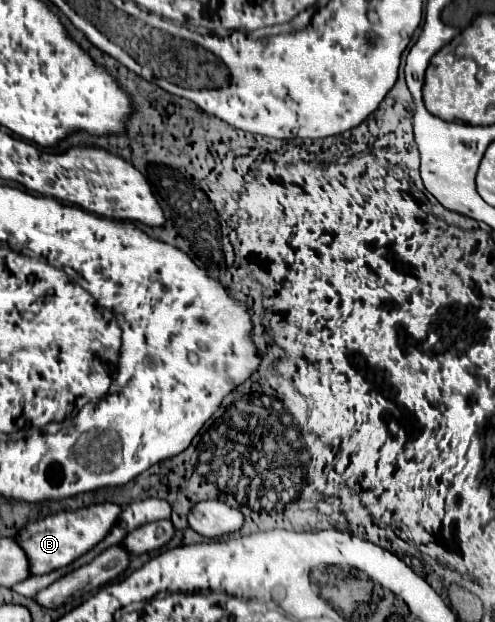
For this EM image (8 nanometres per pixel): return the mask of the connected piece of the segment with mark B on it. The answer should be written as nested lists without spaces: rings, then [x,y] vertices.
[[[102,502],[90,504],[88,508],[78,508],[74,512],[64,510],[58,514],[50,514],[38,522],[26,524],[16,536],[16,542],[24,548],[26,556],[30,558],[30,572],[46,574],[74,562],[76,558],[86,554],[92,546],[96,546],[110,532],[110,526],[114,526],[120,512],[122,508],[118,504]]]

